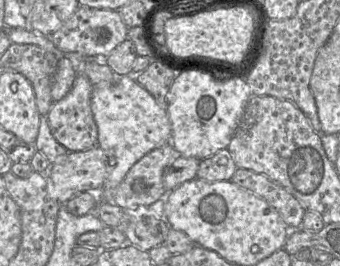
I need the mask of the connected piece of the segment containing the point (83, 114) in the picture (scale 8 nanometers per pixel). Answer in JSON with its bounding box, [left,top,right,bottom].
[47,72,98,152]

